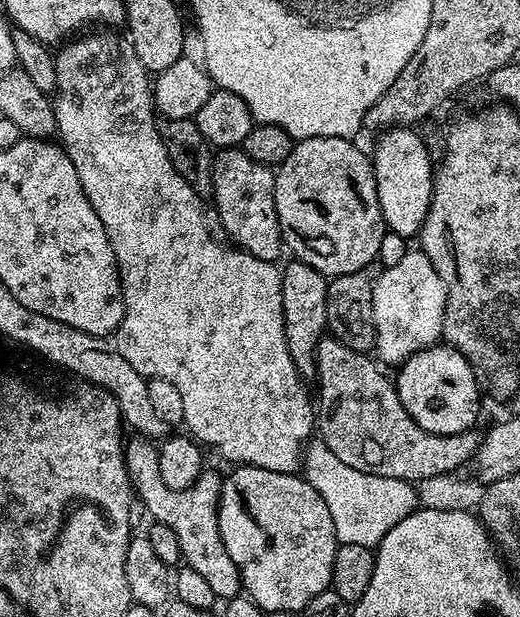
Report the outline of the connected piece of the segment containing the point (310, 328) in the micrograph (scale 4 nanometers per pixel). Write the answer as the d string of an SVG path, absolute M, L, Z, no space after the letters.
M290 260L281 270L281 283L283 284L283 320L287 332L287 346L291 352L291 360L295 360L295 368L300 372L302 379L313 380L317 377L317 345L320 344L327 327L327 288L330 279L320 274L315 268L296 260Z

